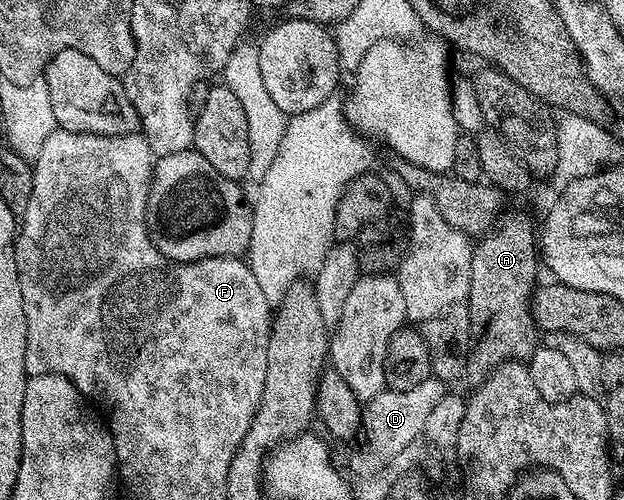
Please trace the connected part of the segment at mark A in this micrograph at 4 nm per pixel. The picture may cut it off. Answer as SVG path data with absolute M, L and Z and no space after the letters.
M516 212L507 216L479 237L472 250L470 282L474 282L474 304L490 314L484 324L472 324L488 328L484 340L478 342L478 350L472 350L468 358L466 380L472 386L480 385L489 372L507 360L527 361L538 347L538 329L536 319L532 317L532 293L538 287L538 240L534 235L534 224L532 228L526 213Z

